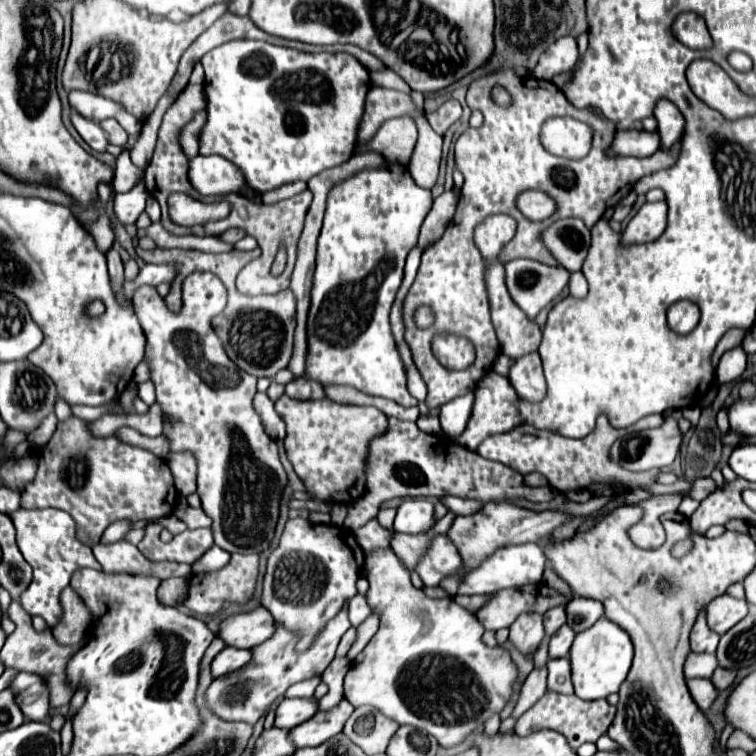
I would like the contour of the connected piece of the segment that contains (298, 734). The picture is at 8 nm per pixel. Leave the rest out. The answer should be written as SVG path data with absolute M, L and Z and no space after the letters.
M342 699L336 707L328 711L318 711L316 717L310 721L304 721L304 725L298 725L290 731L290 739L296 747L316 747L328 741L330 737L342 733L344 723L354 713L354 707Z

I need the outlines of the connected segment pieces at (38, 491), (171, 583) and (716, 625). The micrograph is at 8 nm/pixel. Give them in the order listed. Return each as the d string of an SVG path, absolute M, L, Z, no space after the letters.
M70 417L66 421L60 421L52 439L42 447L42 451L36 451L38 457L38 471L36 477L20 491L20 507L22 509L44 509L44 507L58 507L72 515L78 527L78 539L86 545L94 545L100 541L104 529L118 521L140 521L140 519L154 519L170 515L174 509L174 499L166 499L170 491L170 475L160 471L162 459L158 459L154 453L142 447L134 447L130 443L124 443L116 435L110 435L106 439L98 439L90 433L90 423L78 417Z
M166 579L158 587L158 599L162 599L164 605L176 605L184 601L186 587L188 587L186 579Z
M720 595L706 607L706 619L712 631L718 635L726 633L730 627L734 627L738 621L742 621L748 613L746 599L736 599L732 595Z

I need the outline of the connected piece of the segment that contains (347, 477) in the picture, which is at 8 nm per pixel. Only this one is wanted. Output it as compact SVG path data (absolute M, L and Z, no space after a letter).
M286 393L276 401L276 411L286 421L286 455L306 489L320 501L354 503L364 493L364 461L368 441L386 431L386 415L376 407L342 405L324 399L292 399Z

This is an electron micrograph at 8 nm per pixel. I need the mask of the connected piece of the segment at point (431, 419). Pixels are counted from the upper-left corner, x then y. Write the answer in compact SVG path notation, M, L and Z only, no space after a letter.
M428 415L428 417L420 417L418 421L418 427L422 429L422 431L426 431L426 433L442 433L442 427L440 427L440 421L438 421L438 417L434 417L434 415Z

